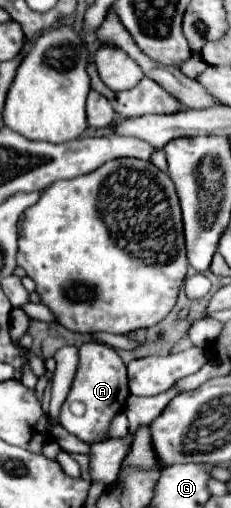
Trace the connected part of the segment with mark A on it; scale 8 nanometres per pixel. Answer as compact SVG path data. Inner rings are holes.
M98 342L82 344L78 354L80 354L78 370L68 392L68 398L60 408L60 424L80 440L94 444L106 438L106 428L110 420L122 410L126 398L130 396L126 366L110 346Z

